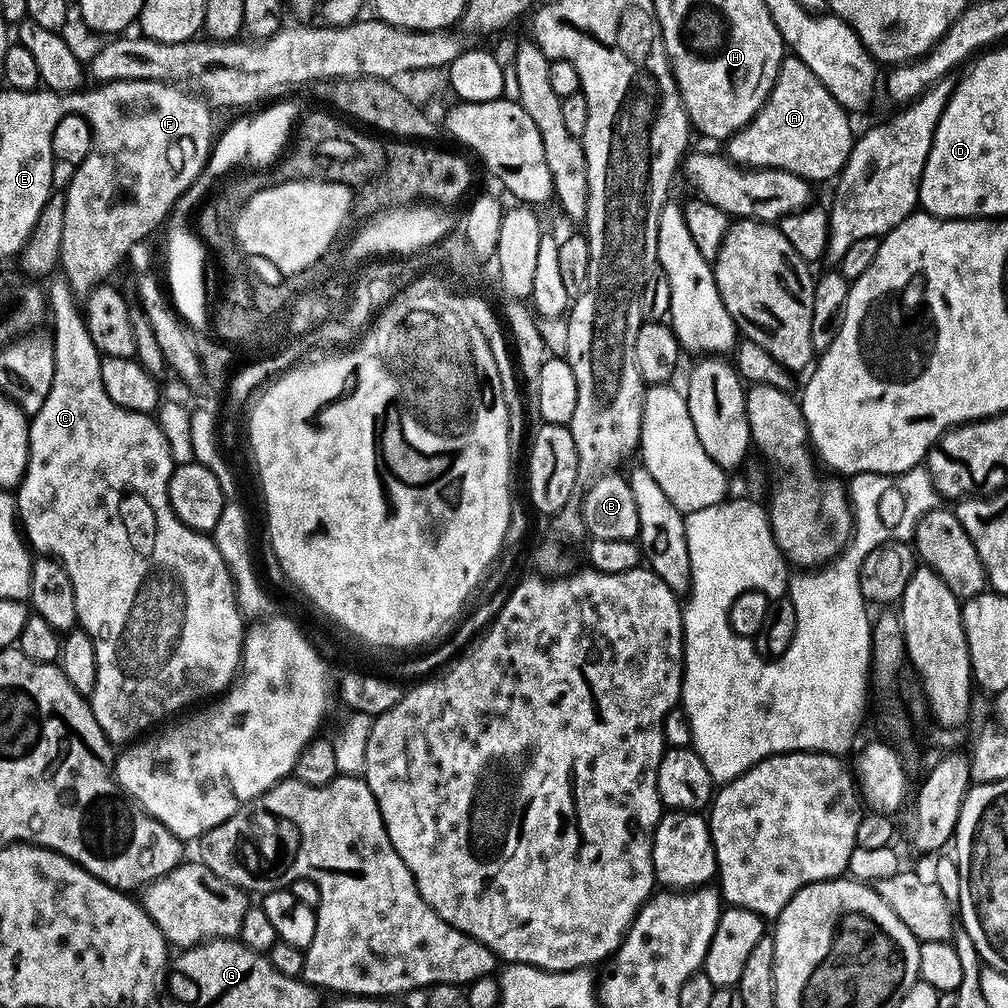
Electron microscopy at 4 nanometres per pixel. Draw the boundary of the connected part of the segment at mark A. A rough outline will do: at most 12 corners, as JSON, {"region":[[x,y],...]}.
{"region":[[794,54],[729,160],[839,177],[851,116]]}

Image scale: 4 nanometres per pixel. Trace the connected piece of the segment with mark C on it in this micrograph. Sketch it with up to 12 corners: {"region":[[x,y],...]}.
{"region":[[60,274],[14,492],[113,745],[227,692],[246,618]]}

